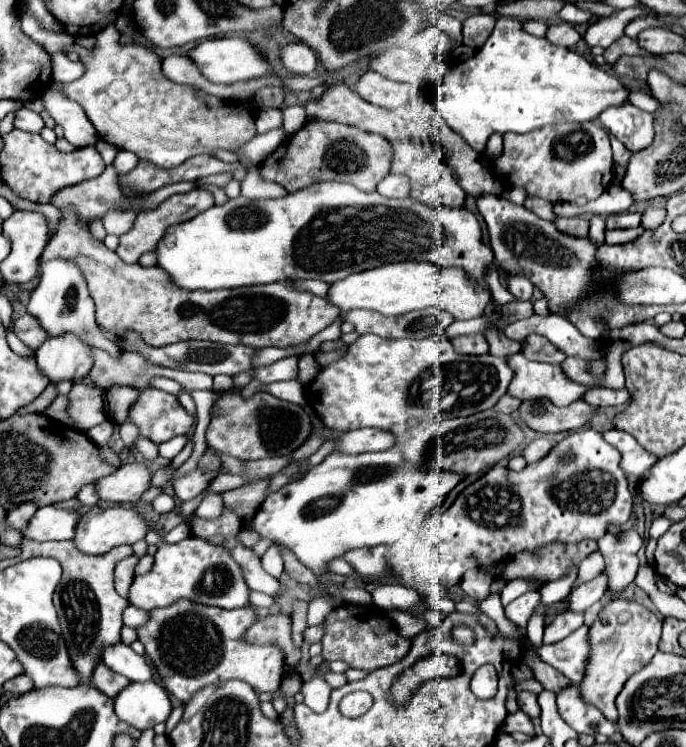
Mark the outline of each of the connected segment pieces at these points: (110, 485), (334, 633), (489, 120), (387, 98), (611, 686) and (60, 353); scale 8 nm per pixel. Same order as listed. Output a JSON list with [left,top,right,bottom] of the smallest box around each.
[[96,462,152,504],[324,604,410,672],[440,18,630,152],[354,70,410,108],[580,598,662,720],[34,334,94,382]]

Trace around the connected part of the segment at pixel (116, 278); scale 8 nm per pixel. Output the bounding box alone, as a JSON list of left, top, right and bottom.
[42,206,340,348]

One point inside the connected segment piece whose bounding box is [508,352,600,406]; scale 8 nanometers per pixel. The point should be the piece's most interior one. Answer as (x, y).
(532, 381)

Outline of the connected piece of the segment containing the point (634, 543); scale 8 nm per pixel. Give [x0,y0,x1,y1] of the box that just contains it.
[598,528,642,594]

